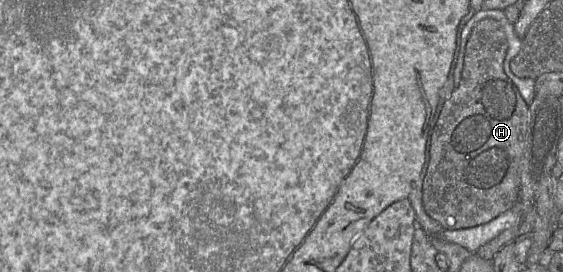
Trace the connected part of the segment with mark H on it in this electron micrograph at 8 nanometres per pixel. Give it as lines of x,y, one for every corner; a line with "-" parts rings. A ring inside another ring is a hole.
491,18
481,19
475,24
475,26
473,27
473,29
467,39
465,47
460,46
460,37
459,37
458,66
457,66
456,70
460,70
460,68
461,68
460,81
454,87
449,98
445,101
438,118
435,119
434,122
432,122
432,128
430,129
430,139
429,139
429,163
428,163
427,173
424,177
423,186
422,186
422,205
423,205
425,212
427,213
428,216
430,216
432,219
437,221
444,229
459,230
459,229
466,229
466,228
471,228
471,227
476,227
476,226
479,226
482,224
486,224
486,223
490,222
491,220
493,220
494,218
501,215
502,213
512,209
514,207
515,203
518,201
518,194
519,194
519,188
520,188
520,162
523,157
523,154
525,151
525,146
526,146
526,139
527,139
527,132
528,132
528,125
529,125
529,106
527,105
527,103
523,99
517,86
512,82
512,80
504,72
503,63
504,63
504,59
507,54
507,50
508,50
508,42
507,42
505,32
503,30
502,26
496,20
491,19

